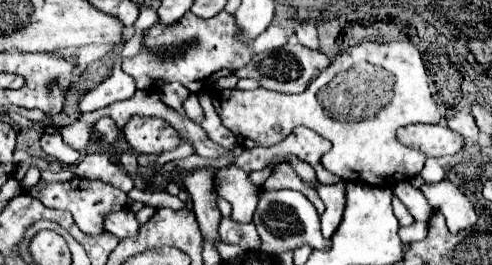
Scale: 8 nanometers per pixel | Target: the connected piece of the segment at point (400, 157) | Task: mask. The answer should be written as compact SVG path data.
M410 41L360 43L360 45L354 45L354 47L350 47L350 51L344 51L344 53L336 55L336 57L332 59L332 63L318 75L318 79L316 79L314 83L310 83L310 87L308 87L304 93L298 93L298 95L282 95L282 93L276 93L276 91L266 91L266 89L262 89L262 87L260 87L260 89L254 89L254 91L232 89L232 97L220 99L218 105L220 105L220 107L218 107L218 115L220 115L220 119L222 119L222 125L224 125L226 129L230 129L230 131L236 135L236 141L238 141L238 143L246 143L244 147L256 147L254 143L260 143L262 147L276 145L276 143L282 141L282 135L288 135L294 127L304 125L304 127L314 129L314 131L320 133L322 137L330 139L332 149L322 157L322 165L324 165L330 173L342 177L344 181L358 181L358 183L368 183L368 185L378 185L378 187L388 187L388 189L392 189L392 187L398 185L400 181L408 181L408 179L412 179L414 175L418 175L418 173L422 171L422 167L424 167L424 161L426 161L426 155L424 155L422 151L412 149L412 147L406 147L406 145L402 145L402 143L396 139L396 129L398 129L398 127L404 127L404 125L410 125L410 123L434 125L434 123L440 123L440 119L442 119L442 115L440 115L440 111L438 111L438 105L436 105L436 101L432 99L432 93L430 93L428 71L426 71L426 67L424 67L424 61L422 61L422 57L420 57L420 51L418 51Z

